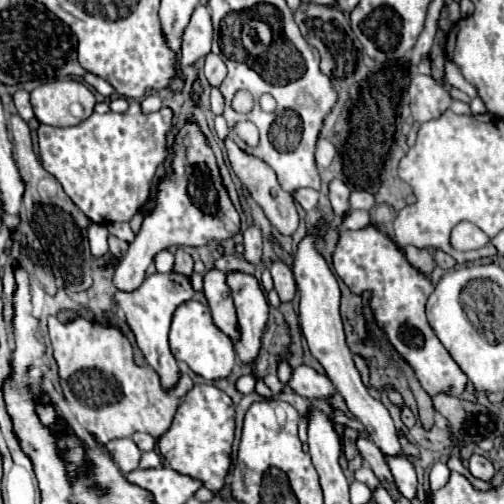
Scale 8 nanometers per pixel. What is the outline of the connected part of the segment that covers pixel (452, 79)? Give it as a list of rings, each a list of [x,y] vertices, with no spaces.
[[[451,61],[445,63],[445,79],[447,79],[447,83],[449,83],[451,87],[457,87],[457,89],[465,91],[469,97],[477,97],[477,89],[463,79],[461,71],[459,71]]]

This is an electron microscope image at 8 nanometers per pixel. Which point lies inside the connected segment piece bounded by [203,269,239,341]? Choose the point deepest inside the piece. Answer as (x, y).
(218, 295)

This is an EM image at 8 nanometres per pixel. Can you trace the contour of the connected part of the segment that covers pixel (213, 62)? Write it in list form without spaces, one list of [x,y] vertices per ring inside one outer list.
[[[209,53],[205,57],[205,77],[211,83],[211,87],[219,87],[225,75],[227,75],[227,67],[221,61],[221,57],[217,57],[215,53]]]

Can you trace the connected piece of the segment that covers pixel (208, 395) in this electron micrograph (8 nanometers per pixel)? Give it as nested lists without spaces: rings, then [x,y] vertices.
[[[193,385],[175,413],[171,429],[159,439],[159,449],[171,469],[199,479],[209,491],[219,491],[225,485],[231,467],[231,443],[235,433],[235,407],[227,393],[215,385]]]

